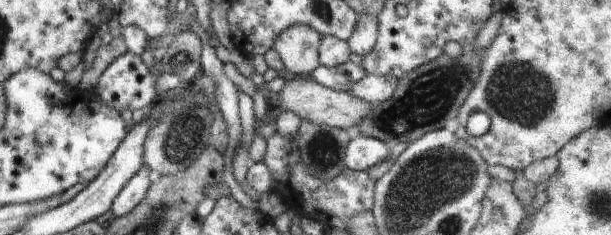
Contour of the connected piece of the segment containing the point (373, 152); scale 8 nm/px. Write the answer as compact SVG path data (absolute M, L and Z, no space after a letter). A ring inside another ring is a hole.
M362 136L350 139L344 150L344 164L353 171L370 170L390 157L390 146L377 138Z

